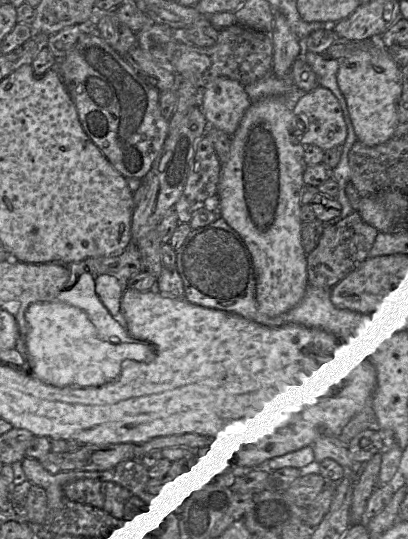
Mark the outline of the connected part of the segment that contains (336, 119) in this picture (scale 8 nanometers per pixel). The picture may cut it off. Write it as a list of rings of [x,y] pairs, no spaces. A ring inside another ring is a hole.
[[[319,85],[309,92],[302,93],[293,111],[305,126],[301,138],[304,146],[314,145],[327,151],[344,145],[347,139],[347,125],[338,99],[328,88]]]

